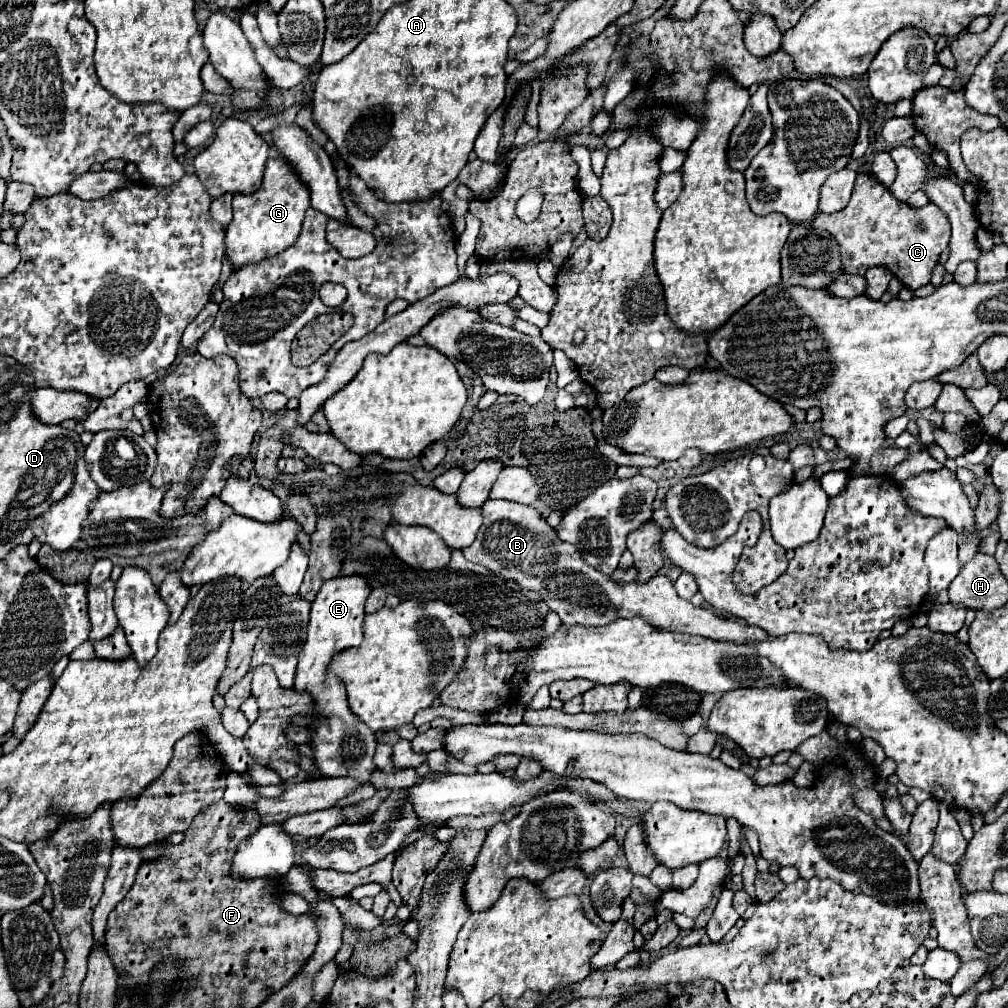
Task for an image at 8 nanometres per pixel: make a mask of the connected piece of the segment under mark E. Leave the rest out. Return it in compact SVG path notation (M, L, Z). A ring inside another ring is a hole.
M341 575L327 579L315 601L311 603L311 619L307 627L307 641L303 645L303 651L299 655L297 665L297 677L293 687L305 687L305 691L311 691L311 697L315 699L317 707L315 713L325 715L327 719L319 725L313 725L315 737L311 741L313 745L313 759L319 767L319 771L327 777L339 777L347 775L353 779L359 779L359 783L367 783L371 771L375 769L373 753L375 753L375 735L367 729L365 723L359 723L359 719L349 711L345 701L345 687L339 683L339 677L327 675L327 663L331 657L347 647L355 647L363 641L363 621L365 621L365 601L371 593L371 587L363 575Z

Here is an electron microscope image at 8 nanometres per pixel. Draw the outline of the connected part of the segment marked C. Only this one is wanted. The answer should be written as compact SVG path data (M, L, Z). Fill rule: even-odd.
M869 173L857 175L851 201L845 209L829 215L819 213L813 219L813 227L829 231L837 239L845 273L865 275L869 267L885 265L909 289L919 289L931 281L931 271L939 263L939 255L947 249L951 237L951 225L935 203L921 209L899 203L889 189Z

